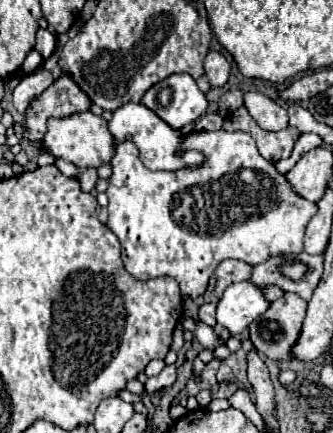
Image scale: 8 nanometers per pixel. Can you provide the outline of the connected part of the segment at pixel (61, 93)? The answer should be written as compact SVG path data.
M70 76L58 78L40 98L36 98L26 112L26 130L28 138L40 142L46 132L48 118L70 116L74 112L82 112L90 108L88 96L72 82Z

